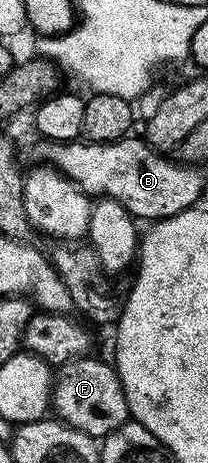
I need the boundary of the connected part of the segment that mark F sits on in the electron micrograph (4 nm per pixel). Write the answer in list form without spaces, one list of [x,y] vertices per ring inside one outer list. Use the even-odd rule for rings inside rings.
[[[95,355],[67,361],[55,370],[50,409],[65,425],[97,439],[113,433],[130,417],[126,391],[122,391],[120,376],[109,362],[107,365],[106,362],[99,361]]]

